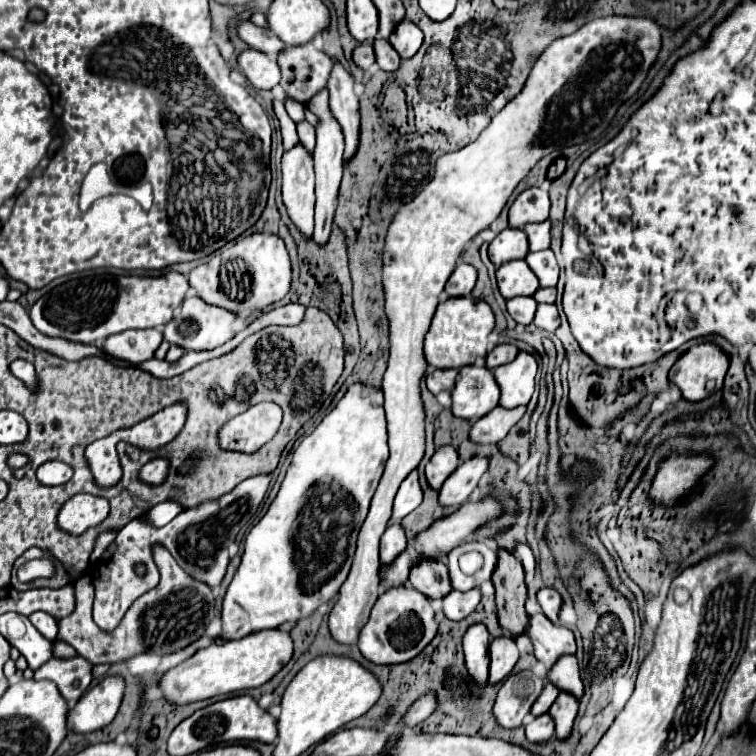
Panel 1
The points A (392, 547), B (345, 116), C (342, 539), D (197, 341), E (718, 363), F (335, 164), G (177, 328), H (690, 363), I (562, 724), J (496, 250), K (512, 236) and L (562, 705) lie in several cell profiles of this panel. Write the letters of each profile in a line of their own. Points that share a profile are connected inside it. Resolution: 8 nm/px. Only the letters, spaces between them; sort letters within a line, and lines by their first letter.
A
B
C
D G
E H
F
I L
J K

